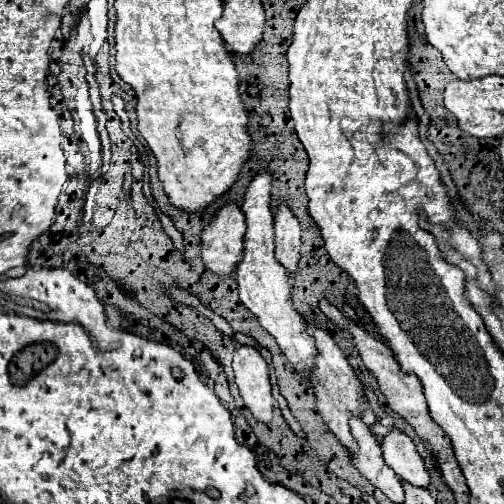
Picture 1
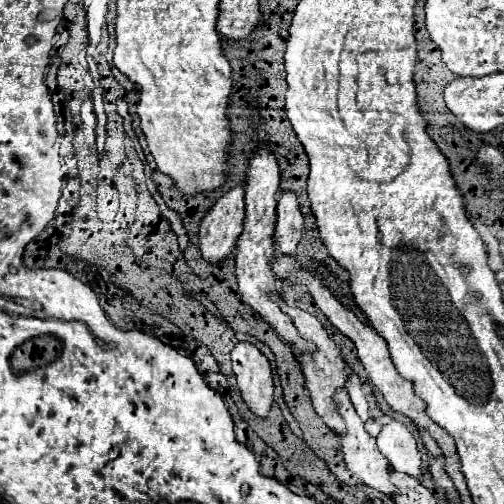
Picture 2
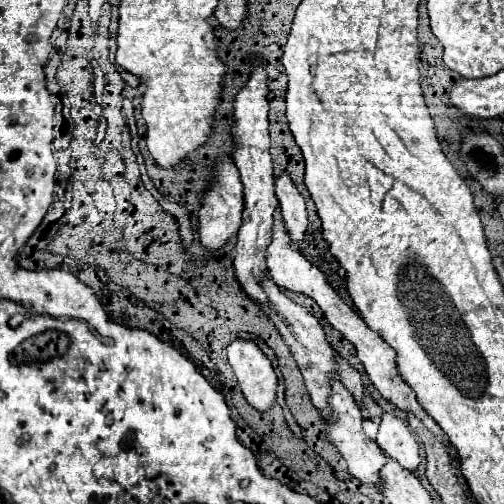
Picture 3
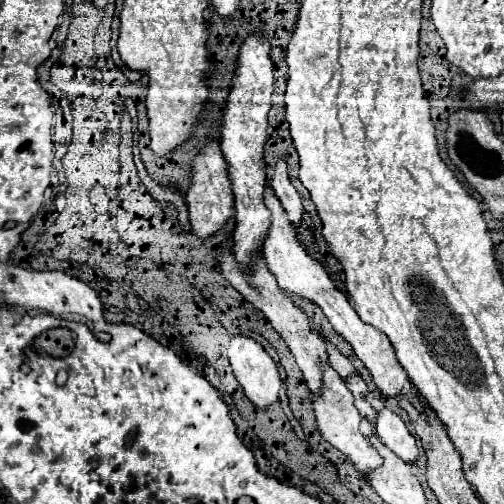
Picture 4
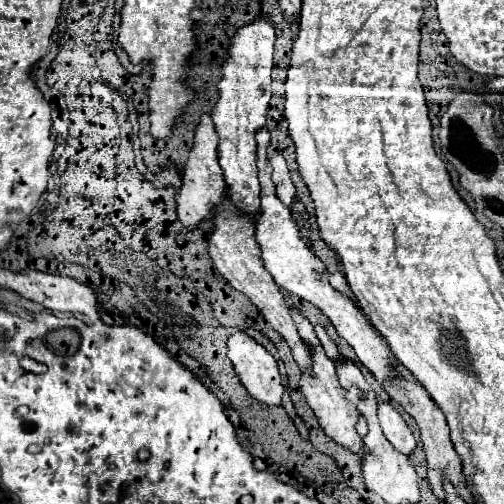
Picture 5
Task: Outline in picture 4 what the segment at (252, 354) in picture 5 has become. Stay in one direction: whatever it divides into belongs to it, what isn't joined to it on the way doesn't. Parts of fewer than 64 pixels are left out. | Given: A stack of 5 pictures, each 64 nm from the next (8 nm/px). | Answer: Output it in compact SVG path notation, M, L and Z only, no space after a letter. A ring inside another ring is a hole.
M234 336L228 346L228 360L250 402L258 408L278 402L278 392L282 388L278 368L256 340Z

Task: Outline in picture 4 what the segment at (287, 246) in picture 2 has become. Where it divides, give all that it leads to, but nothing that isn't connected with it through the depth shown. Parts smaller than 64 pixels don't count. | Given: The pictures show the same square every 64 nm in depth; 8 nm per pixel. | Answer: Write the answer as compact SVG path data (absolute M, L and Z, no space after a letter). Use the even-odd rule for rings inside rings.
M278 160L276 162L276 170L274 170L274 178L272 178L272 188L274 188L274 194L278 196L278 200L282 202L290 222L294 226L300 224L302 220L302 200L300 200L300 194L296 192L296 188L292 186L290 178L288 178L288 170L286 170L286 162L284 160Z

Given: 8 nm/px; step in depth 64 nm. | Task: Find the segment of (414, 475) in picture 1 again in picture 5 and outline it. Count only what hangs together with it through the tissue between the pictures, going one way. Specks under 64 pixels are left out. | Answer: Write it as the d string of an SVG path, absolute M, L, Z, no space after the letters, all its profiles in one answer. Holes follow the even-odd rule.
M390 402L378 404L378 420L380 420L384 436L390 440L390 444L404 454L412 454L412 450L416 446L412 430L408 428L408 424L400 416L400 412Z

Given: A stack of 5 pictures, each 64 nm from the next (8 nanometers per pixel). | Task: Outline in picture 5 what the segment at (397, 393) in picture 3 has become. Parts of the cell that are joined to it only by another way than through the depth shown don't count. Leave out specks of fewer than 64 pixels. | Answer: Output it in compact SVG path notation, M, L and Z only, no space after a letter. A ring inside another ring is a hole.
M266 126L256 132L256 140L258 140L258 178L260 178L260 184L262 184L262 190L260 190L262 204L260 204L260 212L258 212L256 220L254 220L254 224L256 224L256 242L260 244L260 250L262 250L264 268L272 274L272 278L276 280L276 284L282 290L288 290L290 294L296 294L298 298L308 300L314 306L318 306L332 320L332 324L336 326L338 334L354 348L358 360L374 374L374 378L378 382L382 382L382 380L390 378L390 376L396 376L398 374L396 372L396 360L394 360L388 344L376 332L376 328L372 328L372 324L358 310L358 306L348 296L336 292L330 286L326 266L320 262L320 258L316 258L310 252L306 242L300 238L300 232L298 232L298 228L296 228L296 224L292 220L290 210L276 196L276 188L274 188L272 180L270 180L272 166L270 166L268 156L266 156L266 148L268 148L268 142L270 142L270 132L268 132ZM316 272L320 272L322 278L316 278Z

